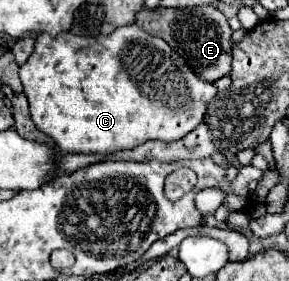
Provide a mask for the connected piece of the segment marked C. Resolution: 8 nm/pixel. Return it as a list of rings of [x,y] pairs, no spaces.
[[[135,23],[93,39],[73,33],[59,33],[57,37],[39,33],[31,57],[19,67],[19,77],[35,127],[49,135],[61,153],[111,155],[149,139],[177,141],[201,123],[207,103],[217,93],[217,87],[195,77],[191,67],[161,37],[143,31]]]

